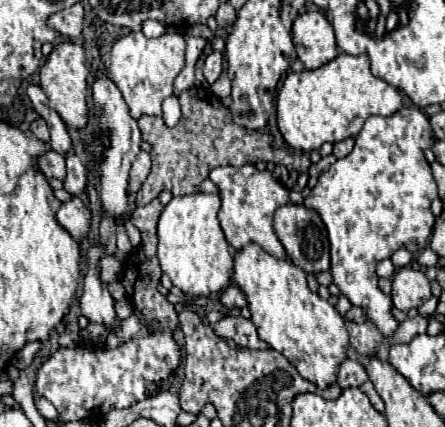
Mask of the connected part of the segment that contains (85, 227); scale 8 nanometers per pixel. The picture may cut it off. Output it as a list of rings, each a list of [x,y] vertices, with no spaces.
[[[73,196],[59,208],[57,220],[75,240],[83,240],[91,228],[91,212],[79,196]]]

